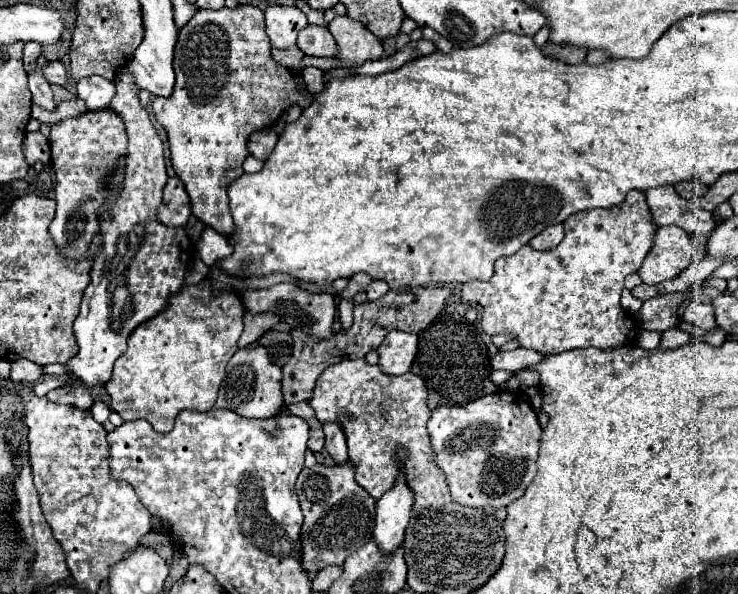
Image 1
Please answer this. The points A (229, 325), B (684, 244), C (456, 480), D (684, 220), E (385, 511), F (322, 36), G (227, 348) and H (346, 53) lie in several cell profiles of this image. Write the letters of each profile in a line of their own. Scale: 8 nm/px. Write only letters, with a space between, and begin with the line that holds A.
A G
B
C
D
E
F
H

